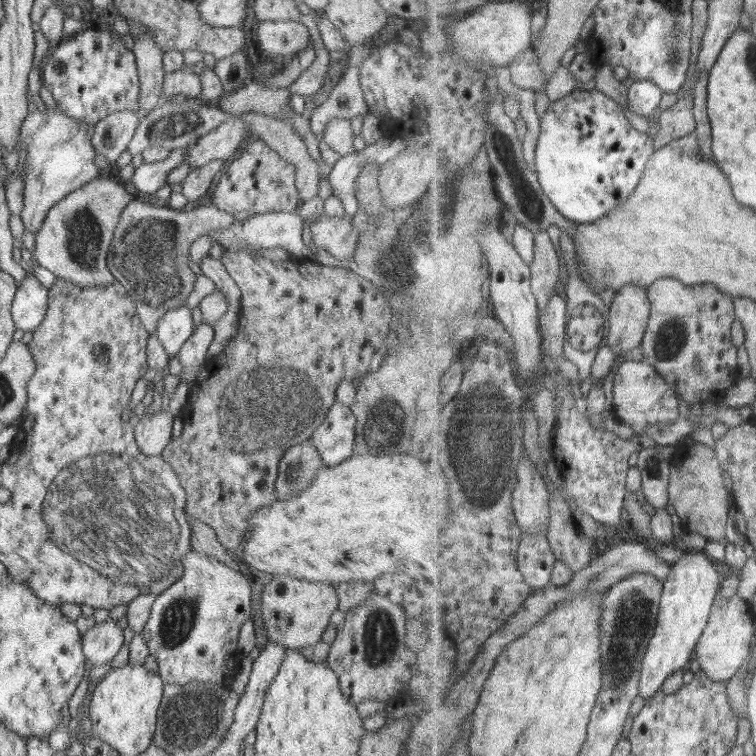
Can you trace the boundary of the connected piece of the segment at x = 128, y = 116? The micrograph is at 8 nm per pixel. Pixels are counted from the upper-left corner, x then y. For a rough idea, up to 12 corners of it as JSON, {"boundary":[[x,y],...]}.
{"boundary":[[132,109],[110,113],[92,127],[96,154],[112,164],[139,125]]}

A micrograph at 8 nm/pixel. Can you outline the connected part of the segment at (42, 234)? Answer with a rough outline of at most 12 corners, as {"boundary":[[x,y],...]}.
{"boundary":[[104,174],[51,206],[36,262],[113,283],[108,249],[134,197]]}

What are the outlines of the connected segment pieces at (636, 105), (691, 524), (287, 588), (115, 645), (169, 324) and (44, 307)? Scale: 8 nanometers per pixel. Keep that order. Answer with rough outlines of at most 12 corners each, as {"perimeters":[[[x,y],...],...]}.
{"perimeters":[[[654,80],[634,81],[629,109],[643,116],[663,109],[666,91]],[[694,443],[674,462],[672,508],[686,530],[728,542],[731,479]],[[267,579],[260,606],[269,640],[314,646],[338,608],[334,584]],[[112,618],[82,637],[90,664],[109,664],[124,644]],[[185,304],[159,317],[155,332],[174,357],[194,333]],[[35,276],[21,282],[12,303],[16,328],[40,326],[48,291]]]}

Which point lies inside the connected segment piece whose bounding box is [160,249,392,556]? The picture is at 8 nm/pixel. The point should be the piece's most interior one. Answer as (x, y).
(304, 328)

